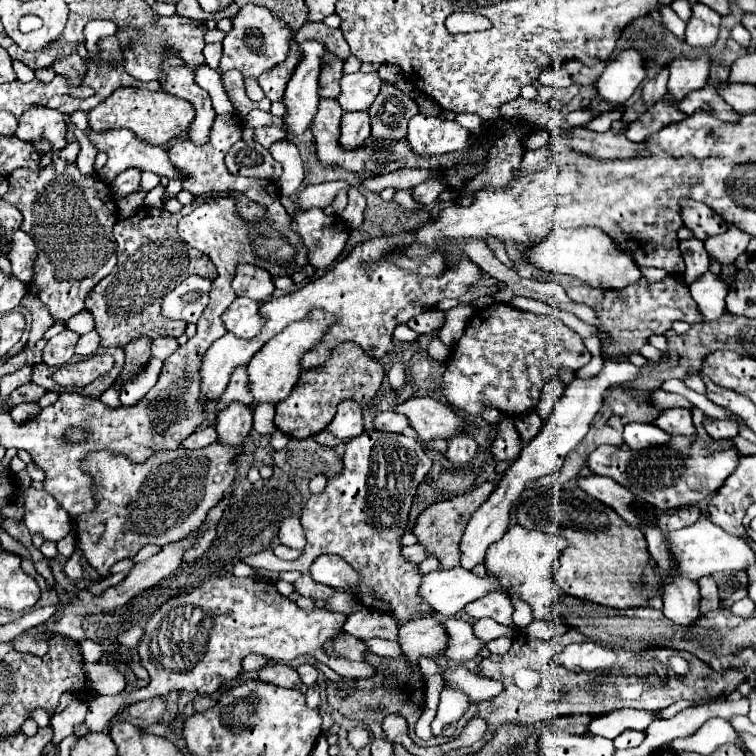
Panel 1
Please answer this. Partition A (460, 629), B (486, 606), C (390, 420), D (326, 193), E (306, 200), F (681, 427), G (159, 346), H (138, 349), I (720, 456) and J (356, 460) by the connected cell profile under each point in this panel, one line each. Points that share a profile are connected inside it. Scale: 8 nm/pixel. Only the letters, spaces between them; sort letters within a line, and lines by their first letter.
A
B
C
D E
F
G
H
I
J

